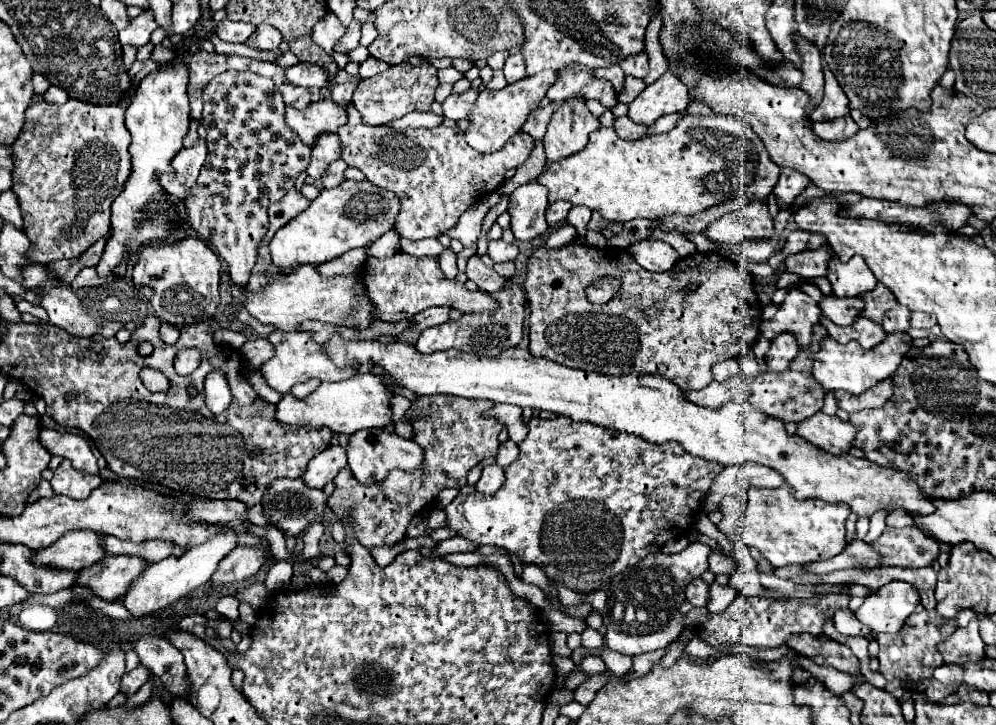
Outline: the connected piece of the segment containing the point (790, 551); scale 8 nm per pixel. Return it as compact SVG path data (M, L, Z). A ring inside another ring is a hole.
M783 484L783 486L779 486L777 490L769 490L769 496L765 496L762 498L757 498L757 504L747 504L747 508L743 507L741 501L739 502L741 506L738 506L738 516L735 517L735 527L738 525L738 521L743 518L743 542L747 544L747 546L753 546L753 548L757 548L775 568L779 568L779 566L789 566L789 564L809 564L809 562L819 562L819 560L829 560L829 558L833 558L833 556L837 556L837 554L841 554L843 550L845 550L845 546L847 546L847 540L845 540L845 520L847 520L847 516L851 514L851 508L847 508L847 504L841 504L841 502L837 502L837 504L831 504L831 502L825 502L825 500L797 500L795 496L793 496L793 488L789 486L789 484Z

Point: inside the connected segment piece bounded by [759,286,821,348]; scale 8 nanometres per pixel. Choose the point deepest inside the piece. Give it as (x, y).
(798, 313)

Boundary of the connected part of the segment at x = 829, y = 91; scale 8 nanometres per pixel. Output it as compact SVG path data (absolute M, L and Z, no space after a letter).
M827 66L823 72L825 72L825 96L823 96L821 104L817 108L813 108L813 112L811 112L813 122L831 120L831 118L849 114L849 100L847 100L845 92L839 88L835 76L829 72Z

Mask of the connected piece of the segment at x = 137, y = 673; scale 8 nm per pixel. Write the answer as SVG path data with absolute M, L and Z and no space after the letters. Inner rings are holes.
M139 664L135 670L131 670L131 672L127 672L127 674L123 676L121 686L119 686L119 692L125 694L125 696L133 696L133 694L145 684L147 676L149 676L147 668L143 668L143 666Z

